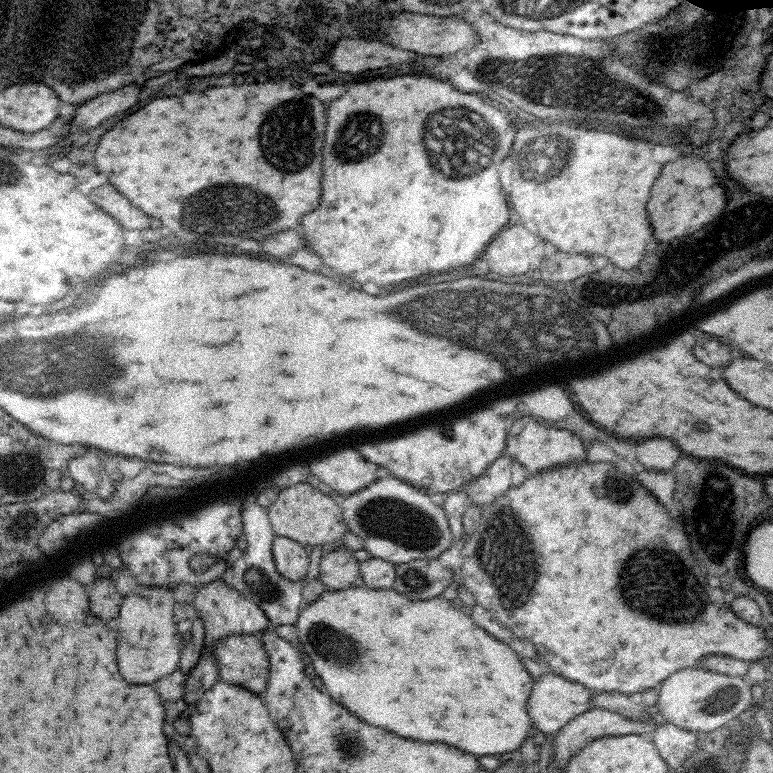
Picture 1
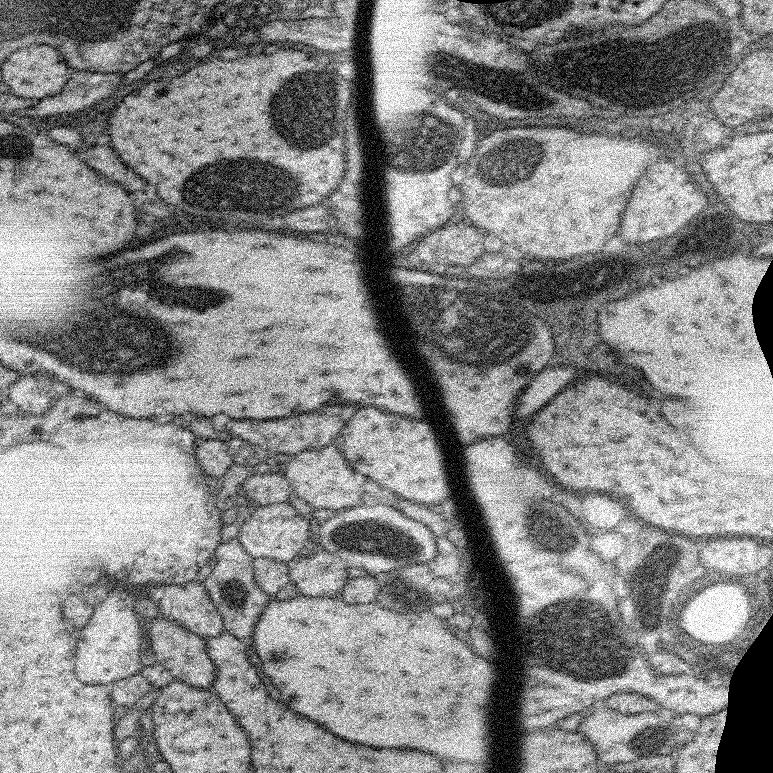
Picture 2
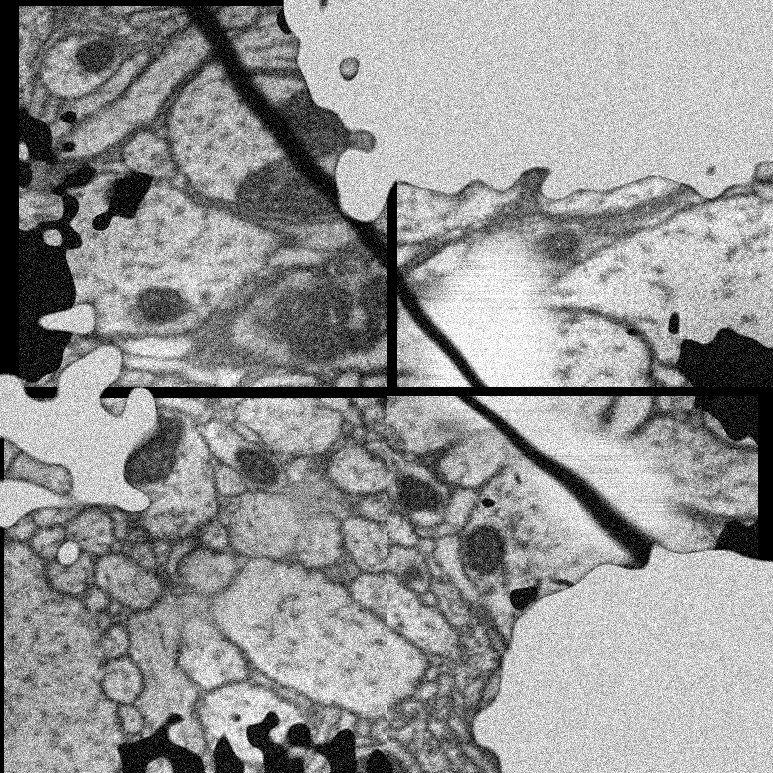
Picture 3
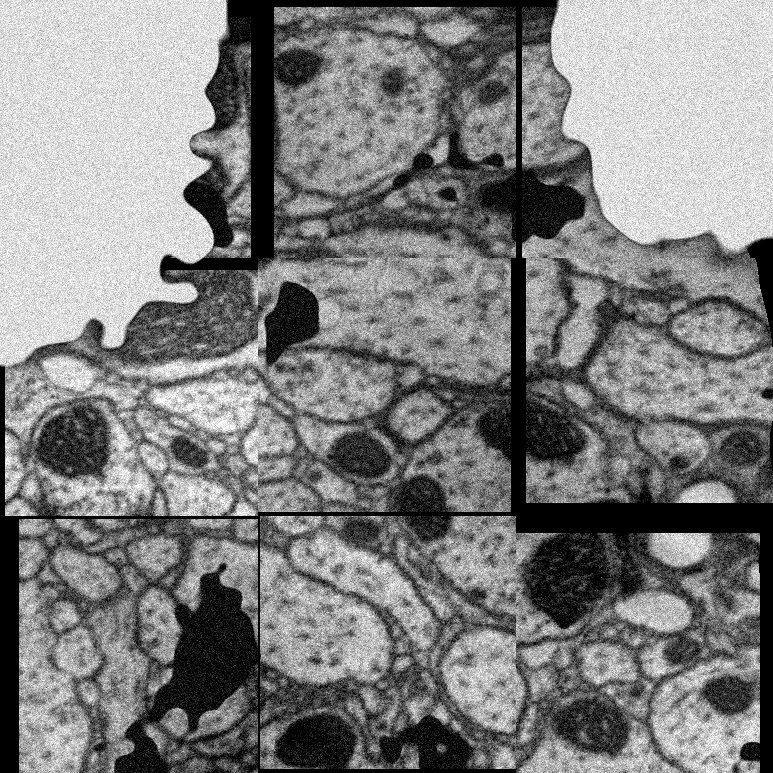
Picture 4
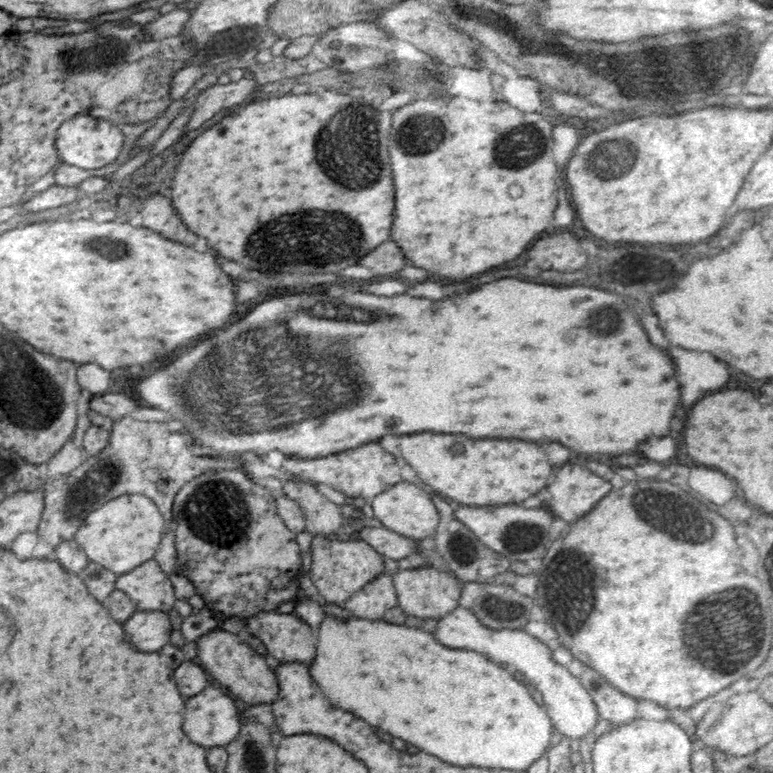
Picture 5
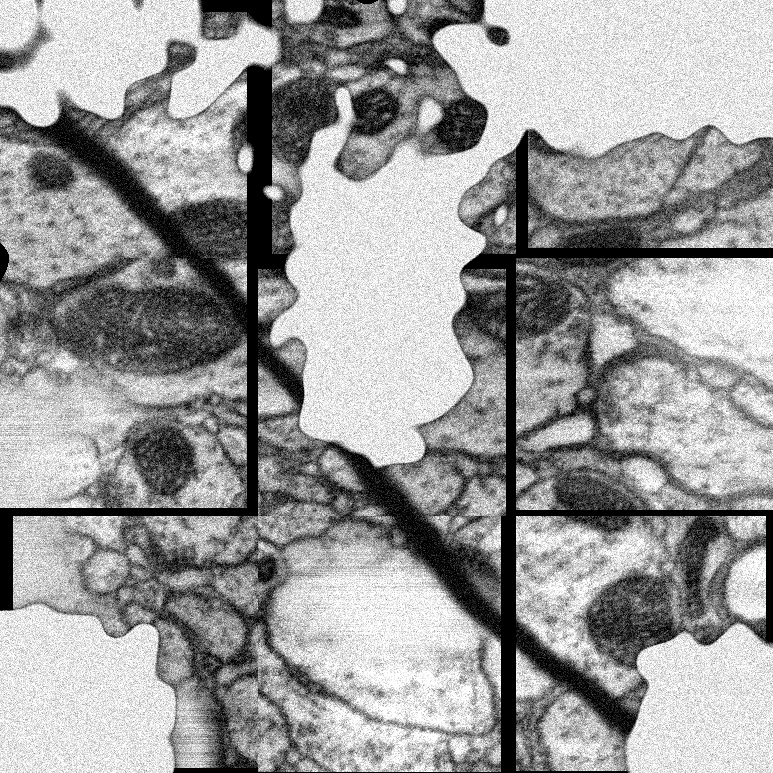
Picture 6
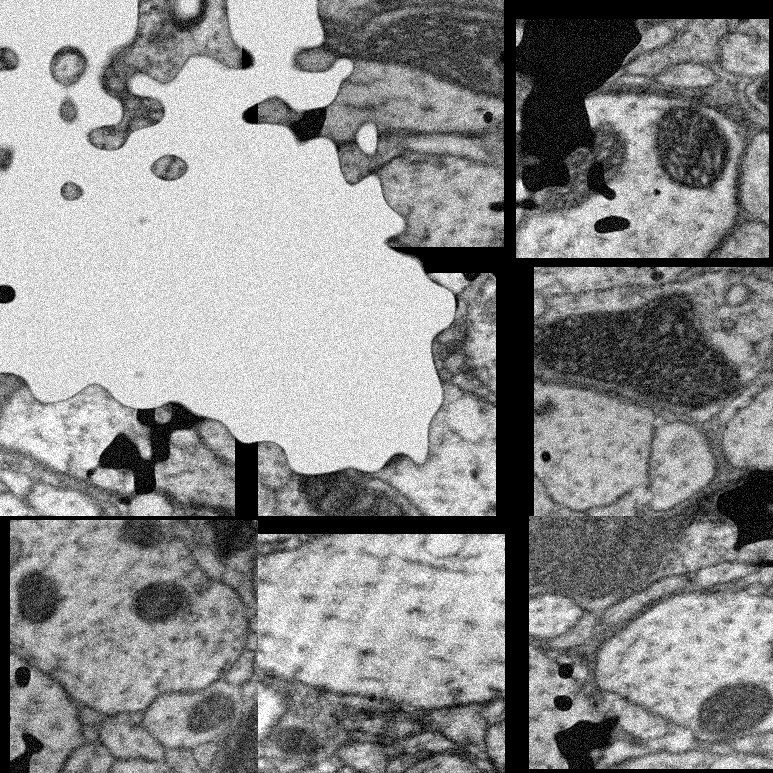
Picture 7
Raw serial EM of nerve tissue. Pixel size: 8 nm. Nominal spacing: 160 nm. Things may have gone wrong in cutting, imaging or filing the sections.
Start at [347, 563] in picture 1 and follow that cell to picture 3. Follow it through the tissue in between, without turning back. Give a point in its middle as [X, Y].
[375, 547]

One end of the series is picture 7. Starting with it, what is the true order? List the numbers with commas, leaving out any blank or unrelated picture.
7, 1, 2, 6, 5, 4, 3

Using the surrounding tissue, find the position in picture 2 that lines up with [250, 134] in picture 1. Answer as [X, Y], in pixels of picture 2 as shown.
[259, 112]

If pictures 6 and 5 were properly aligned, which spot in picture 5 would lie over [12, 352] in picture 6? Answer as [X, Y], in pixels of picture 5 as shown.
[73, 423]

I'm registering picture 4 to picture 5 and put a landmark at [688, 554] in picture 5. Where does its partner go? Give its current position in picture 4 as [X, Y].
[559, 469]

